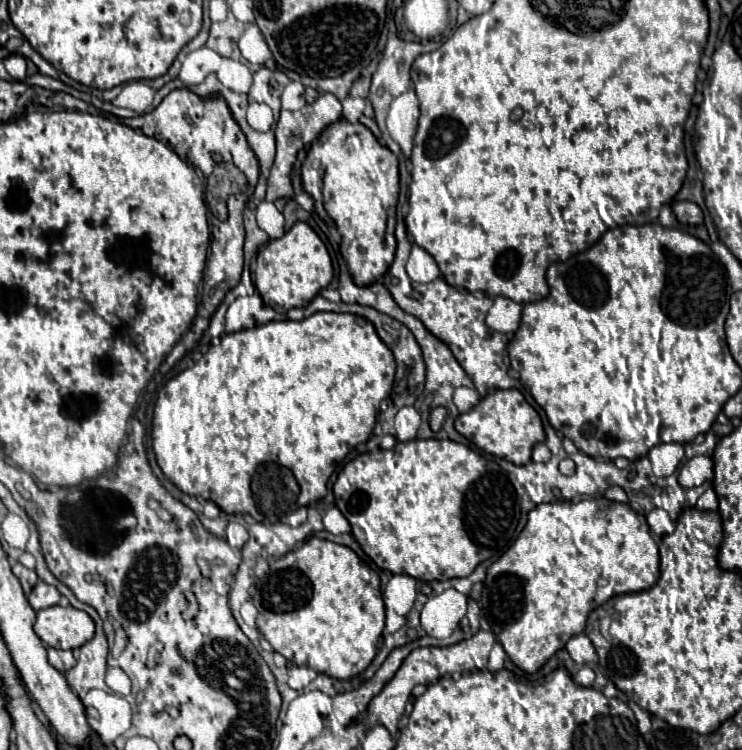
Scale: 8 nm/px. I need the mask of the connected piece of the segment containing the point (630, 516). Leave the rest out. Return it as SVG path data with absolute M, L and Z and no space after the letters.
M604 497L582 499L580 503L540 503L528 513L528 523L514 545L488 567L482 591L482 613L512 663L526 673L536 673L570 637L584 631L586 619L596 607L598 585L600 605L604 605L612 595L650 589L659 577L659 549L646 517L634 513L628 505Z

